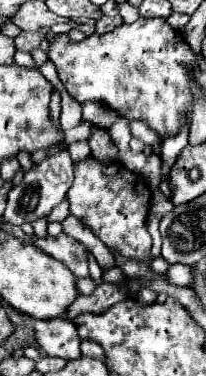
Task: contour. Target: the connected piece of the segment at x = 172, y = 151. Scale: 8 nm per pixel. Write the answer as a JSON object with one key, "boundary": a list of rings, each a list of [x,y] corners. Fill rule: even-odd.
{"boundary":[[[188,123],[180,127],[180,131],[170,137],[170,139],[164,139],[162,141],[162,157],[164,157],[164,163],[162,163],[162,177],[168,179],[168,173],[170,173],[170,167],[174,165],[174,161],[178,159],[180,151],[188,145]]]}

